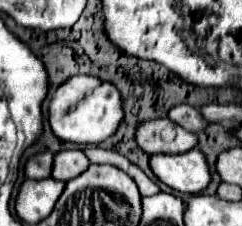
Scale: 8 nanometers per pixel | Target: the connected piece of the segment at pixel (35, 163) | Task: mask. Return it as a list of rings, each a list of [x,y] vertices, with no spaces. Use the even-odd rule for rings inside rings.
[[[40,152],[26,162],[26,176],[32,180],[50,178],[52,176],[52,164],[54,164],[54,154],[52,152]]]

